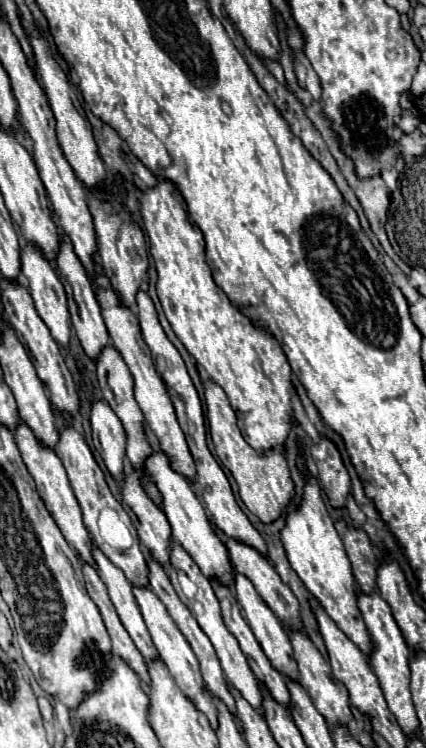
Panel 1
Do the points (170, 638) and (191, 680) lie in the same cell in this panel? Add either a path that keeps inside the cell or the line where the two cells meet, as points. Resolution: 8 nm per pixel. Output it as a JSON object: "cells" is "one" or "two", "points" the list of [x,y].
{"cells":"one","points":[[173,660]]}

